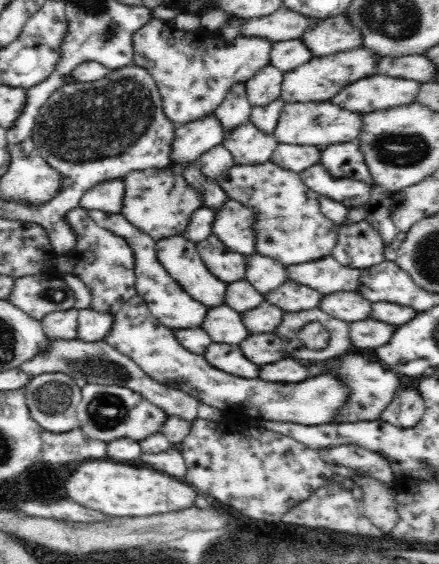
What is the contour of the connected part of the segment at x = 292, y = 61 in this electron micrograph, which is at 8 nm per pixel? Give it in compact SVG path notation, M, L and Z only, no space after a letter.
M303 40L273 42L273 47L271 47L270 64L279 68L283 73L297 69L299 65L313 58L313 52L307 48Z

